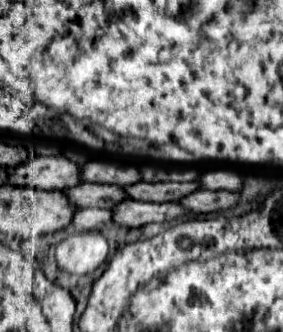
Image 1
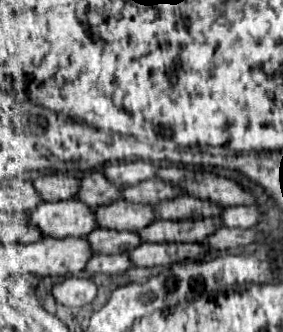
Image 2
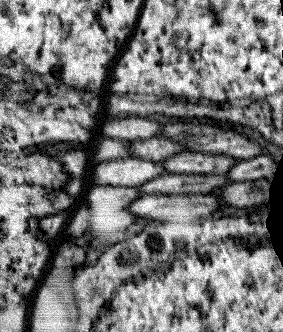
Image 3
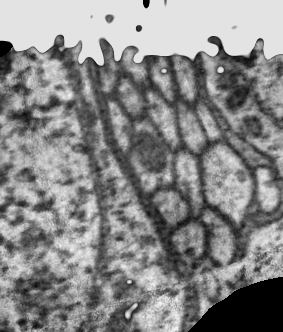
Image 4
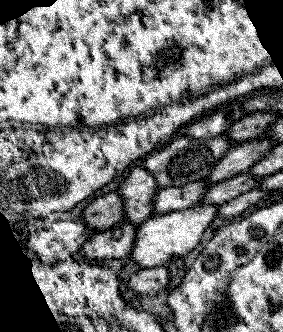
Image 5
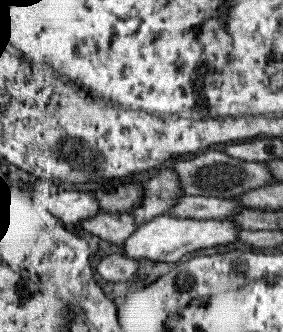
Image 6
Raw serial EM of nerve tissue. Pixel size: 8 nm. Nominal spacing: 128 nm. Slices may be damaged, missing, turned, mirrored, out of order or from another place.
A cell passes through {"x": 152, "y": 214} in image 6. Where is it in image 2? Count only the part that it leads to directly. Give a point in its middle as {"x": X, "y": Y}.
{"x": 53, "y": 189}

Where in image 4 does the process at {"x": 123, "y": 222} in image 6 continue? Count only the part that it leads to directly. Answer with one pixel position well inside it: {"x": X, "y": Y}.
{"x": 222, "y": 245}

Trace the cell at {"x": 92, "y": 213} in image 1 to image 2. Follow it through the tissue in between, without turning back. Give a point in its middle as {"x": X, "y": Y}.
{"x": 100, "y": 264}

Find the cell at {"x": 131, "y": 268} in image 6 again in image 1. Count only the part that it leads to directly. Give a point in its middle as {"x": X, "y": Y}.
{"x": 82, "y": 254}

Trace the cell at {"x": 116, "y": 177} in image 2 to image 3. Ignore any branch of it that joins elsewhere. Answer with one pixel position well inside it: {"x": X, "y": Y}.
{"x": 139, "y": 129}

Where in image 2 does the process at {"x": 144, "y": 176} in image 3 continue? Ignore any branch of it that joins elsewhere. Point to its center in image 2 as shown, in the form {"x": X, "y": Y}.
{"x": 122, "y": 217}

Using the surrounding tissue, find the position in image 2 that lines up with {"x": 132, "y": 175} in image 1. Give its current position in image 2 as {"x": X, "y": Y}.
{"x": 121, "y": 220}

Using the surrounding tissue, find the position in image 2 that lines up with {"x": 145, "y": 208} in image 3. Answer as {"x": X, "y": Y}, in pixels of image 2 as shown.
{"x": 167, "y": 250}

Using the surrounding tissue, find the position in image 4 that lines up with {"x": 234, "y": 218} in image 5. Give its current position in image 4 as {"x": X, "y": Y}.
{"x": 208, "y": 96}

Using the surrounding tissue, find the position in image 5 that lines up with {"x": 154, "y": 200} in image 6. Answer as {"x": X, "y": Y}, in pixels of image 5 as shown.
{"x": 157, "y": 198}

